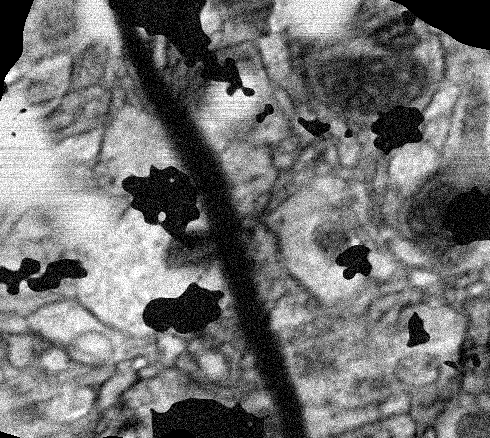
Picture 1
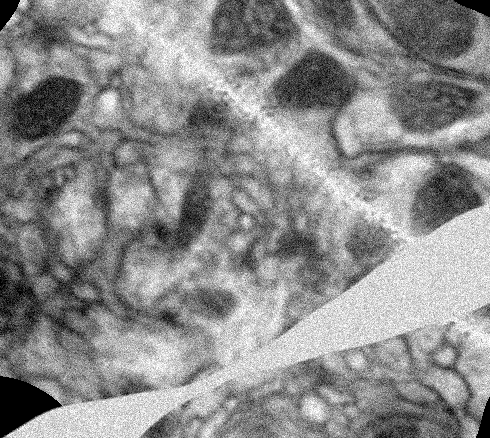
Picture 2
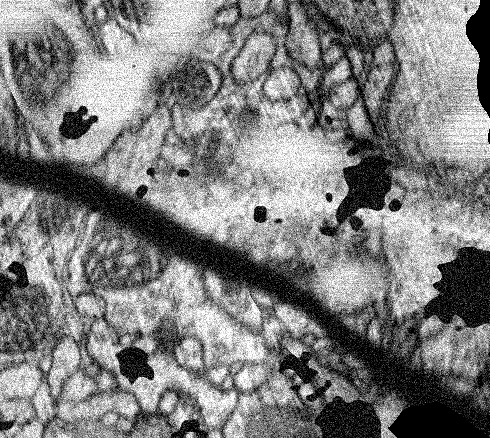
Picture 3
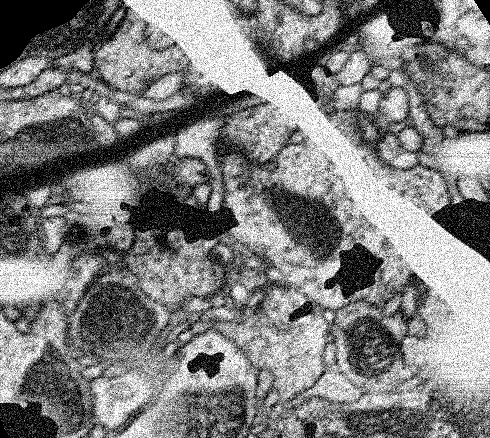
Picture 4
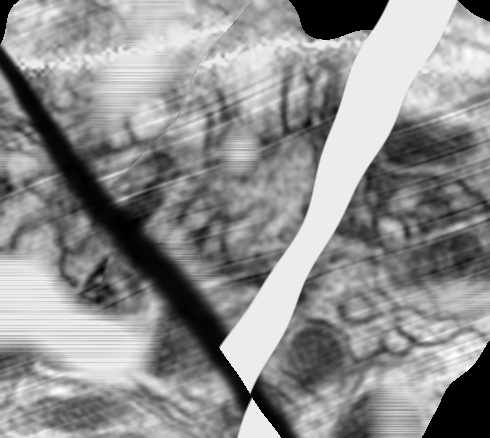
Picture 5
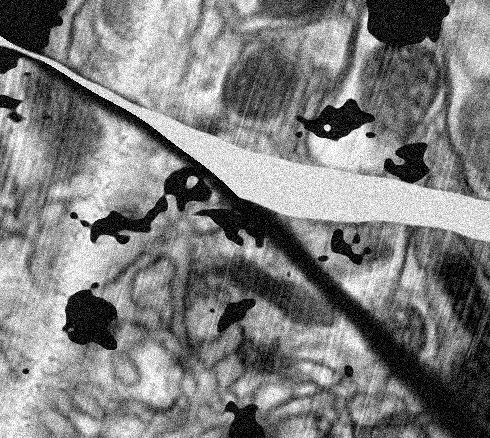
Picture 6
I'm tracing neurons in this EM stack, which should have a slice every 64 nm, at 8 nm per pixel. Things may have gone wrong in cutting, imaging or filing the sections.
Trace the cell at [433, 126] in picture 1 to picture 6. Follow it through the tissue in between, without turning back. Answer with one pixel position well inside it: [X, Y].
[78, 55]

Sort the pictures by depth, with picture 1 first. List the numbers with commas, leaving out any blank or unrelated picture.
1, 4, 6, 5, 2, 3

